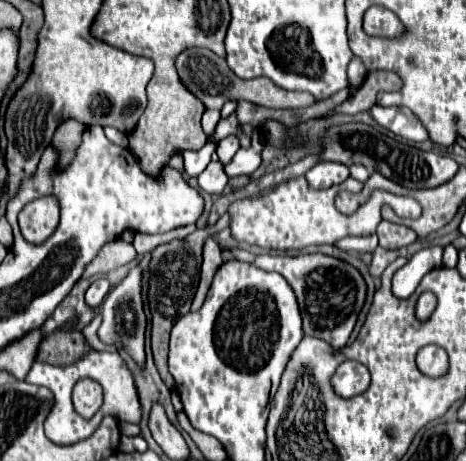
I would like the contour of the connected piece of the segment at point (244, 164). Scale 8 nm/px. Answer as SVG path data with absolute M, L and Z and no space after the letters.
M254 129L252 137L250 137L250 147L238 149L234 159L224 165L224 173L228 177L252 175L262 163L262 149L264 149L264 137L262 137L260 129Z

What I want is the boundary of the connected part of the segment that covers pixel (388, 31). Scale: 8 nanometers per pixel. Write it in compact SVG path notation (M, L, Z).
M370 7L366 11L366 23L364 31L374 37L400 37L402 21L388 9L382 7Z

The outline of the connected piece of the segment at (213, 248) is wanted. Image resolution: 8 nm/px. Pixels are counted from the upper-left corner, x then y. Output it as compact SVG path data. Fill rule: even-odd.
M208 239L206 245L204 245L204 263L202 263L202 269L200 269L200 283L198 283L198 291L194 295L192 307L194 307L194 303L198 303L198 309L202 307L204 297L206 297L206 293L210 289L212 277L218 271L220 265L222 265L222 251L220 251L220 247L218 247L218 243L214 239Z

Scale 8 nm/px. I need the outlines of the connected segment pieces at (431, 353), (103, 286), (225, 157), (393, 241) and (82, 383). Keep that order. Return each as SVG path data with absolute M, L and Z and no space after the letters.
M428 345L428 347L422 347L416 355L416 365L418 369L422 369L424 375L430 375L430 377L440 377L444 375L450 363L448 363L448 353L444 349L440 349L438 345Z
M104 277L96 279L96 281L88 287L88 291L86 291L86 305L92 307L92 309L98 309L98 307L102 305L108 289L110 289L108 279L104 279Z
M228 137L228 139L222 139L222 141L220 141L220 145L218 145L216 153L218 153L220 161L222 161L222 163L226 163L226 161L230 161L230 157L234 155L234 151L236 151L236 149L238 149L236 141L232 141L232 139Z
M392 231L390 235L380 235L380 243L386 249L400 249L416 241L414 231Z
M81 379L73 387L72 401L76 411L82 417L90 419L102 405L102 387L92 379Z

